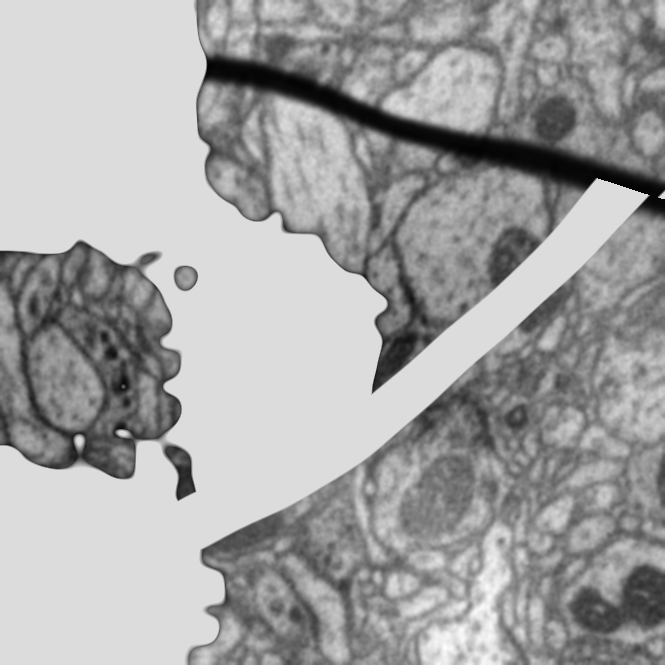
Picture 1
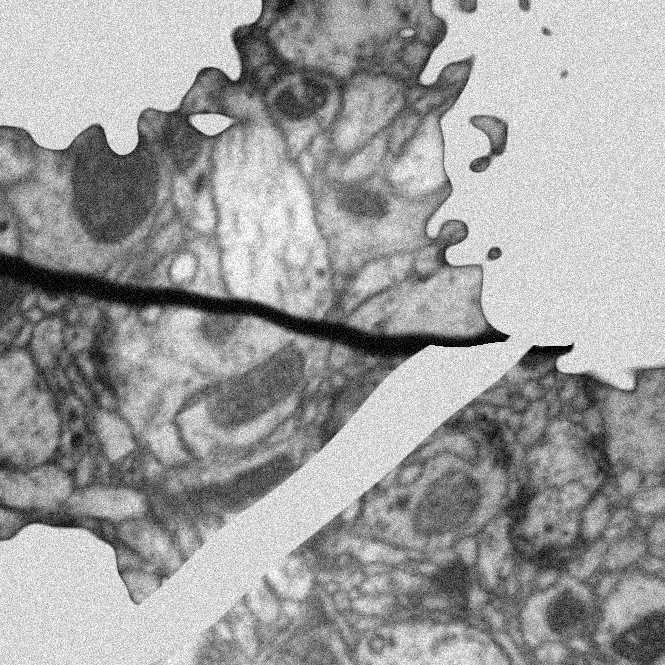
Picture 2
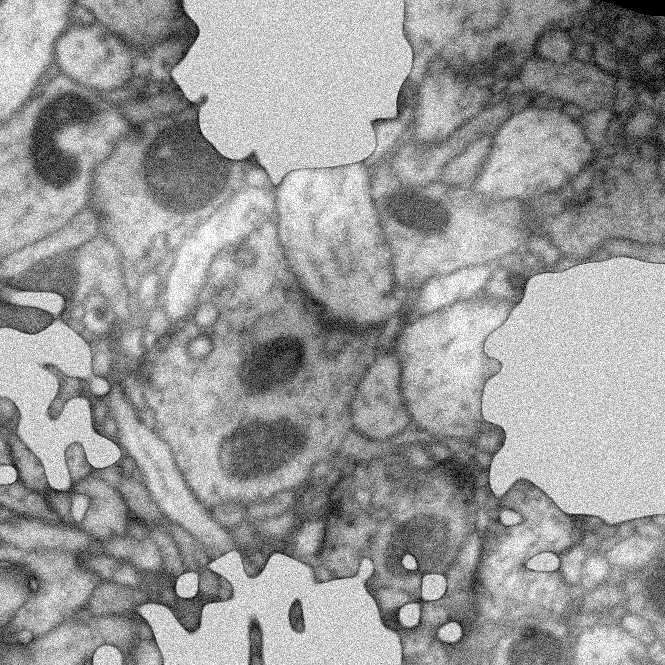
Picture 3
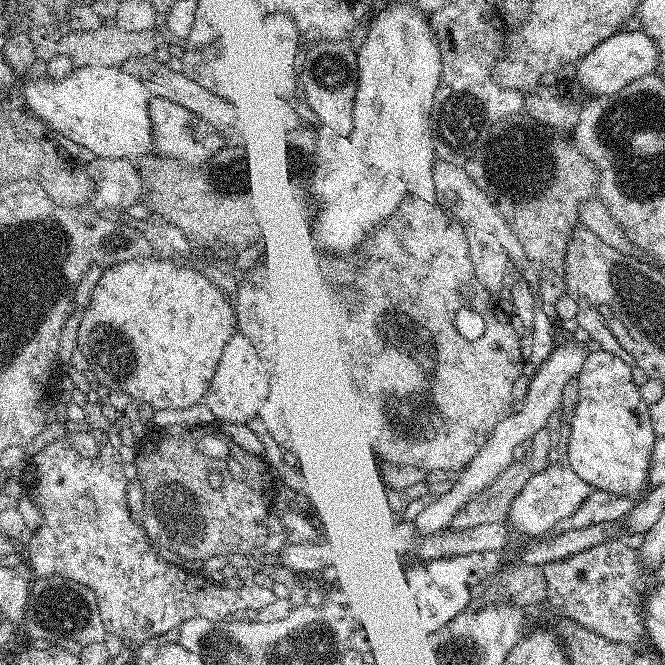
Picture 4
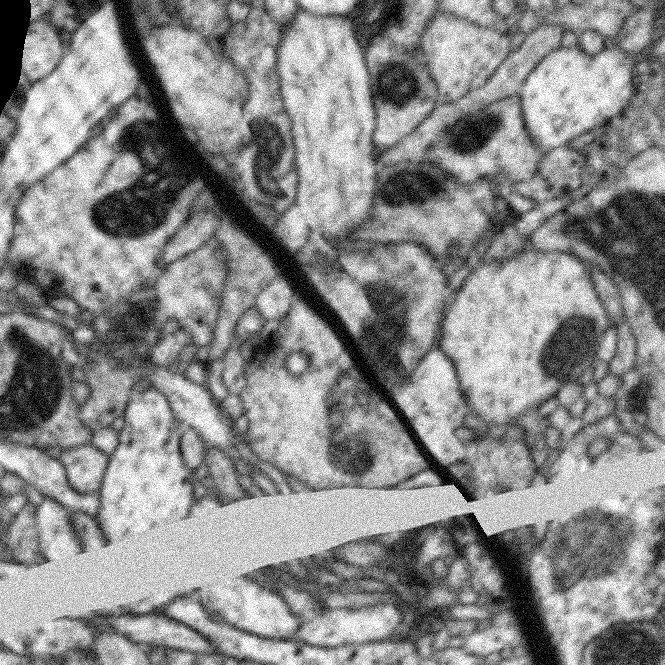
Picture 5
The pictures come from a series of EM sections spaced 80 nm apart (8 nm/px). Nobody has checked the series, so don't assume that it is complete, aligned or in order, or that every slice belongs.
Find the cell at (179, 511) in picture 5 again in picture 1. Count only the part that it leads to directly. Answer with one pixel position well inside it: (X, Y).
(67, 388)

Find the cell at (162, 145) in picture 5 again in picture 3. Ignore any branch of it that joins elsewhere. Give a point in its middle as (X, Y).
(34, 174)

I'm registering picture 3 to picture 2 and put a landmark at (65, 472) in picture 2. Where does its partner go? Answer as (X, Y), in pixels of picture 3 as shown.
(107, 488)

